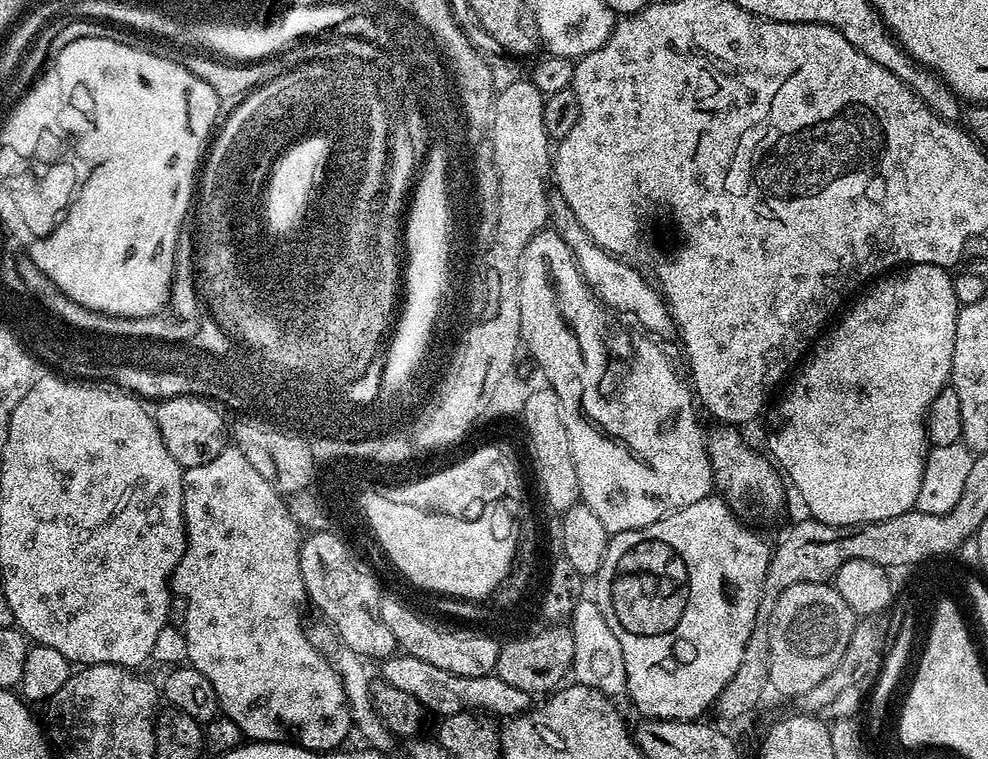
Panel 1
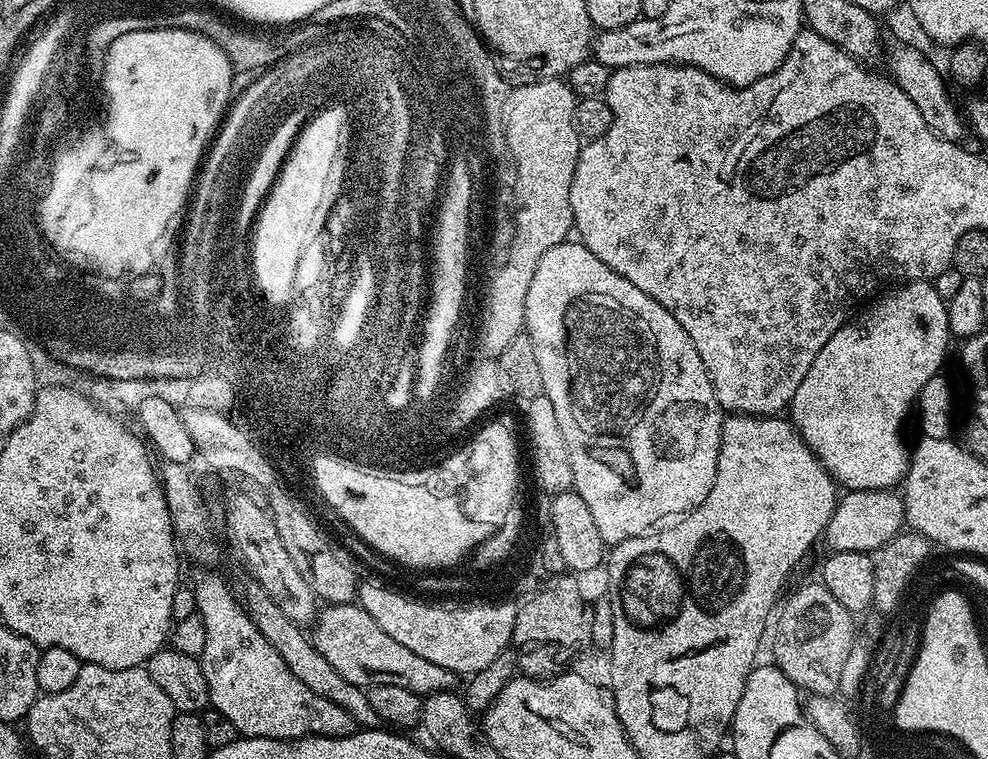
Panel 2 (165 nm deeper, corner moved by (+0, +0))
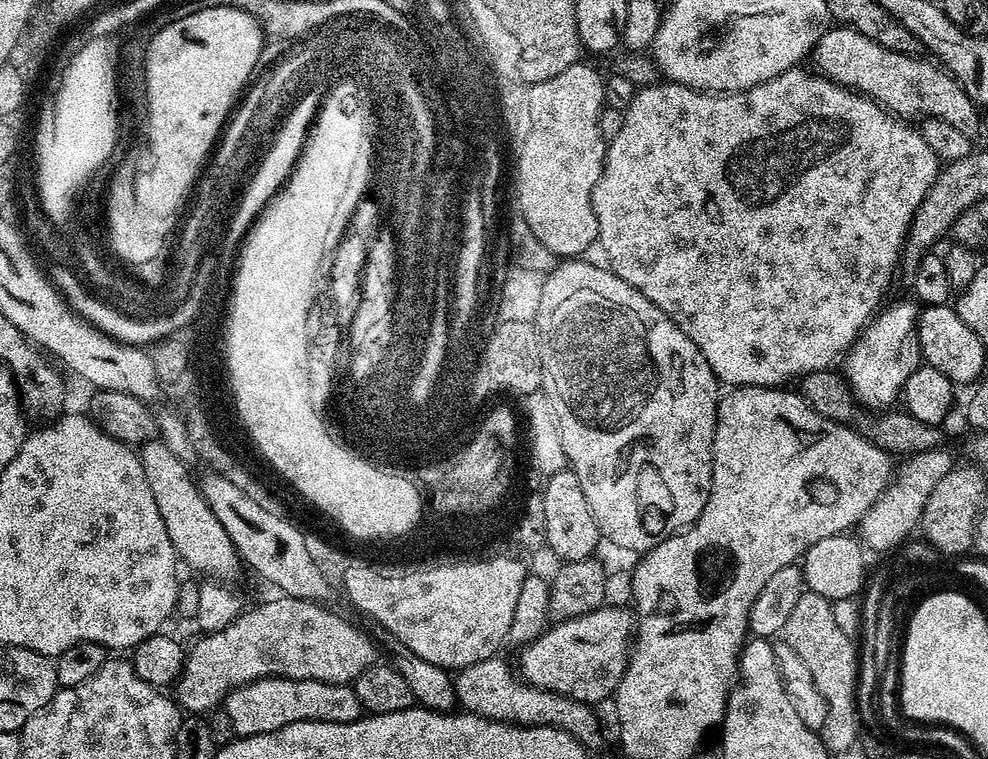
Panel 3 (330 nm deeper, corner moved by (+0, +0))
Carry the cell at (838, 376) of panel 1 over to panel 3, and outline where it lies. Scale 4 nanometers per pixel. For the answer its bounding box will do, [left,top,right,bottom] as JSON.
[843,299,922,410]

